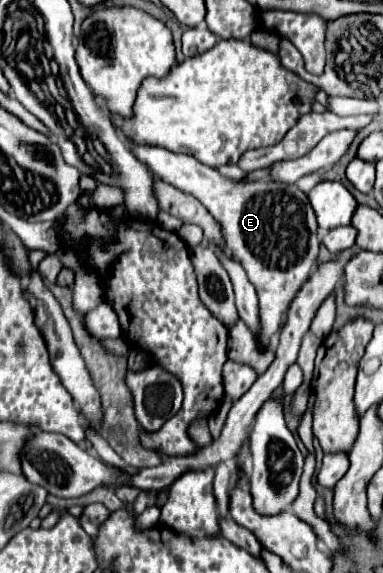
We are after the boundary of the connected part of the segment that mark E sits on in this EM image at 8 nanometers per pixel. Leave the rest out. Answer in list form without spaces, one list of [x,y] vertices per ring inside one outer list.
[[[127,145],[161,181],[199,199],[219,223],[227,251],[243,265],[249,281],[257,289],[259,329],[255,341],[259,351],[267,351],[271,337],[285,323],[289,303],[309,279],[311,267],[319,255],[321,241],[317,237],[317,221],[307,195],[297,185],[277,181],[233,181],[191,155],[171,153],[161,147]]]

